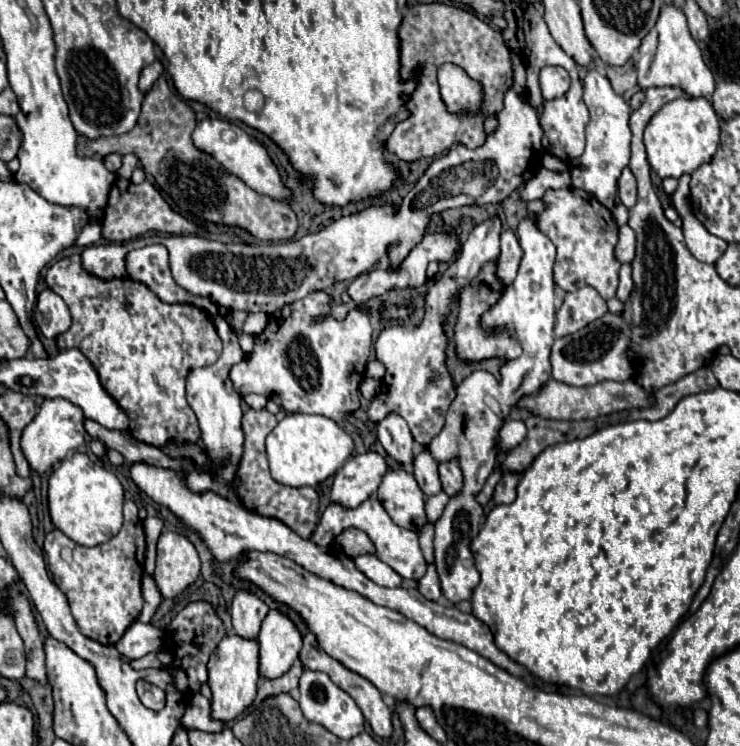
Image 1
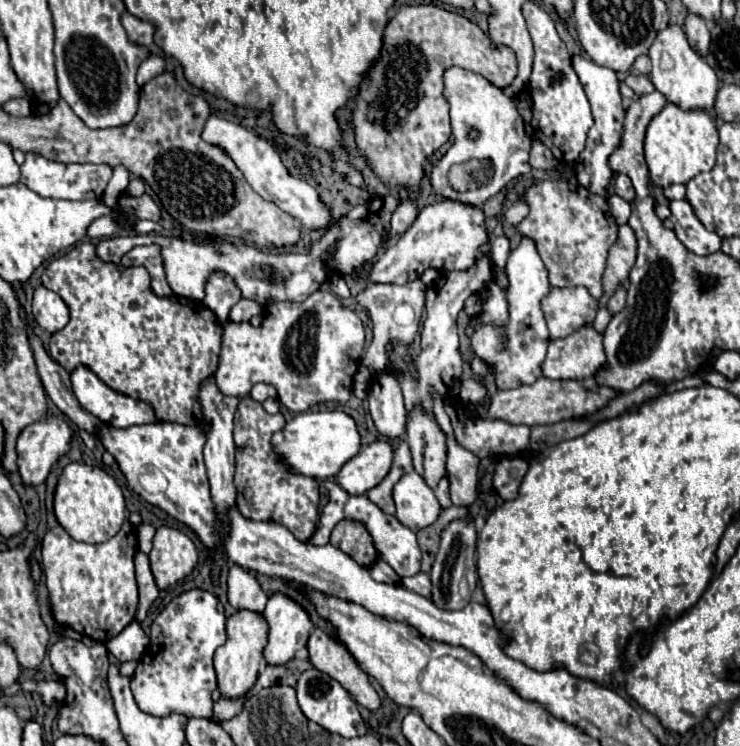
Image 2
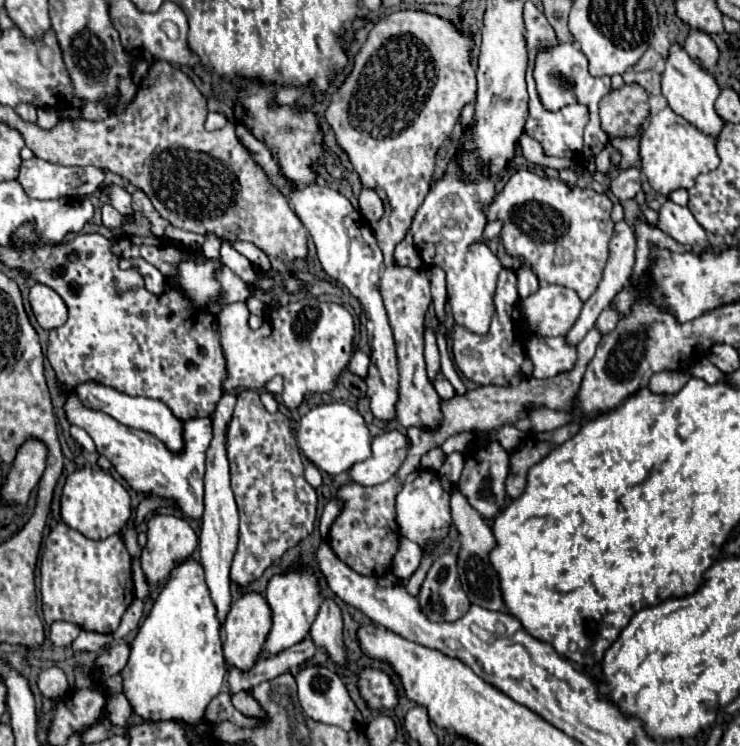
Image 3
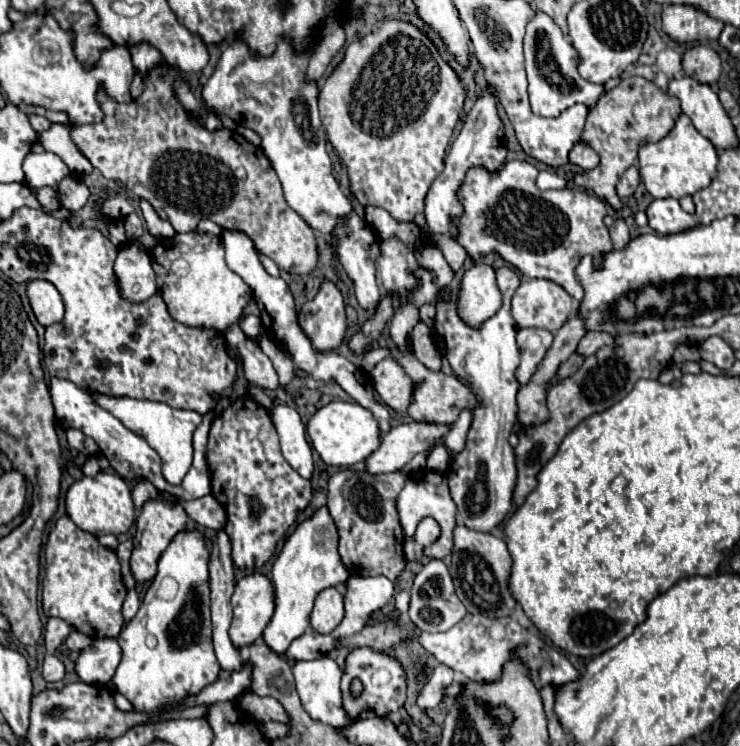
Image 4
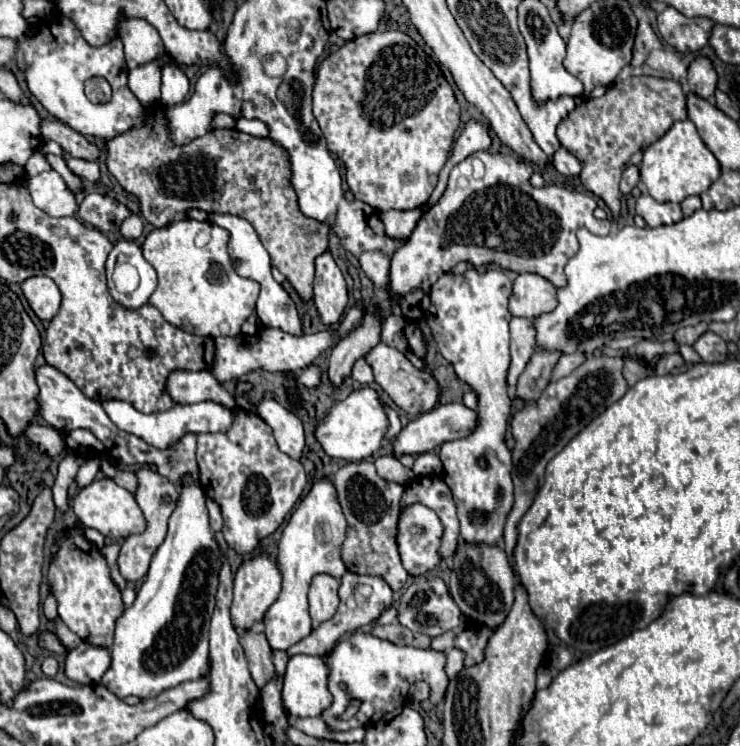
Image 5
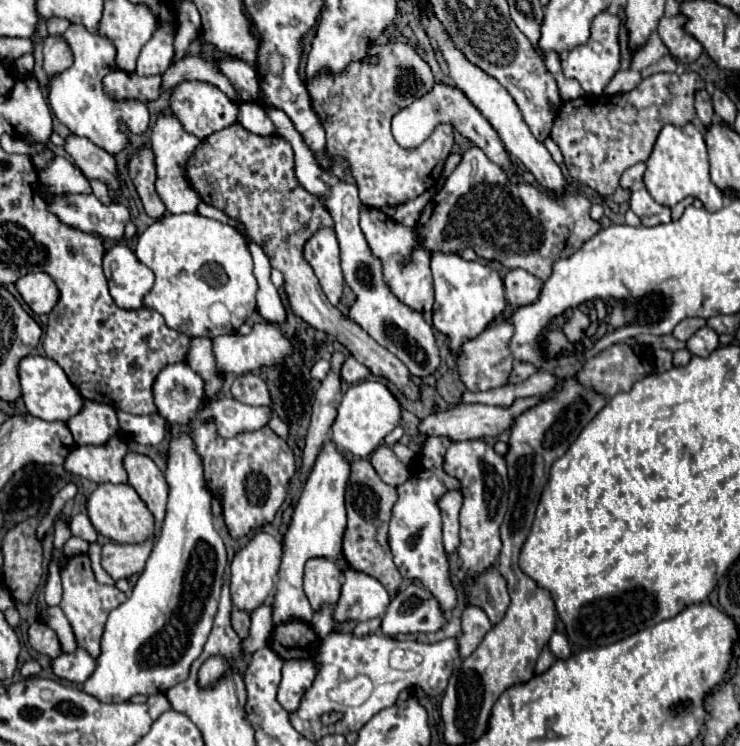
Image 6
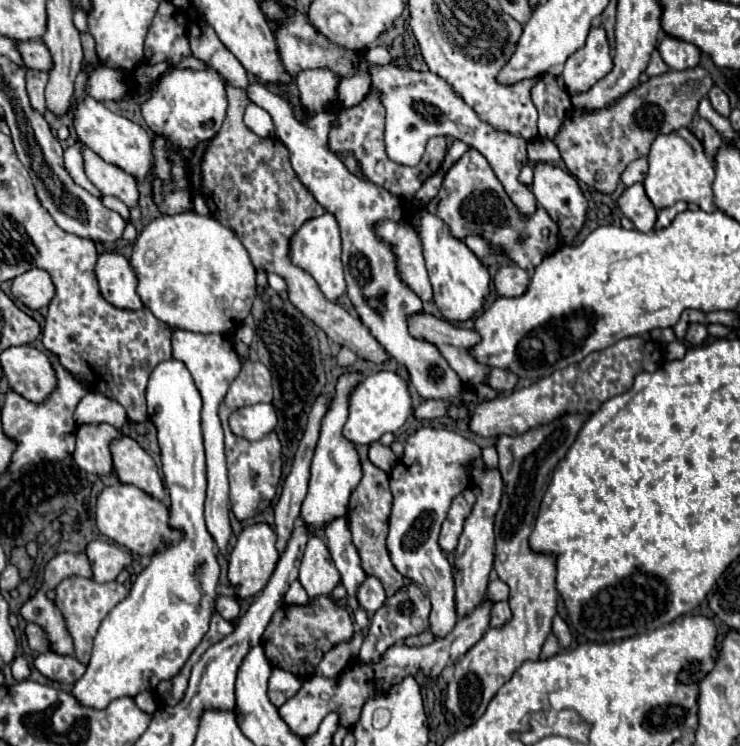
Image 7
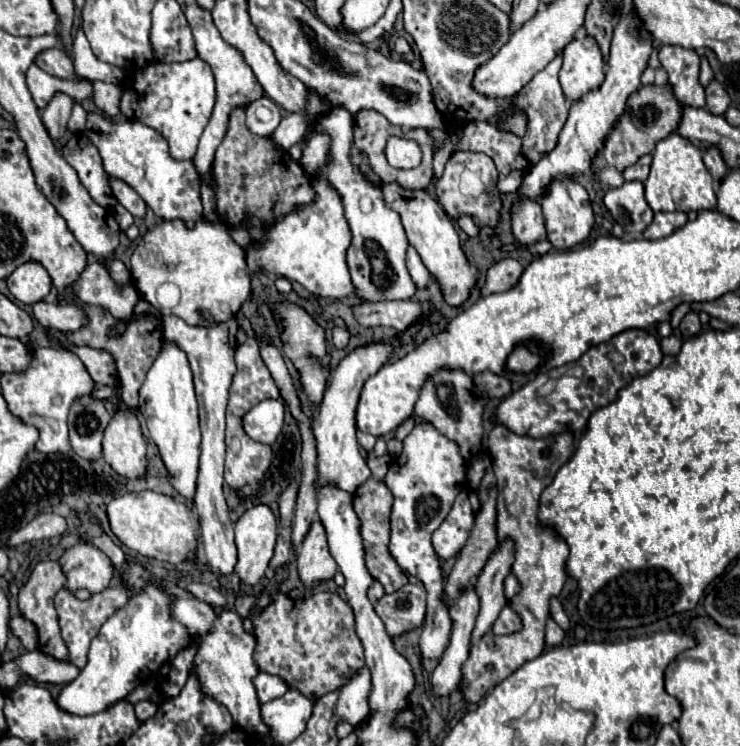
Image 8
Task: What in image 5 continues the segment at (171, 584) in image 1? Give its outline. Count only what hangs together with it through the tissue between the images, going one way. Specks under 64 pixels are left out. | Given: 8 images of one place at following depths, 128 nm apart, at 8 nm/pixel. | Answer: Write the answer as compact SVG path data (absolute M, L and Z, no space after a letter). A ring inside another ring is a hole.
M142 468L136 472L138 476L138 490L136 490L136 502L140 506L140 510L144 512L146 518L146 530L142 534L132 534L124 540L122 544L122 552L118 556L118 566L120 566L120 574L128 580L128 582L136 582L142 580L148 572L150 566L150 558L152 554L158 550L158 546L164 542L166 532L168 532L168 518L172 516L172 512L176 510L178 504L178 488L168 484L168 480L164 480L158 472L150 470L150 468Z

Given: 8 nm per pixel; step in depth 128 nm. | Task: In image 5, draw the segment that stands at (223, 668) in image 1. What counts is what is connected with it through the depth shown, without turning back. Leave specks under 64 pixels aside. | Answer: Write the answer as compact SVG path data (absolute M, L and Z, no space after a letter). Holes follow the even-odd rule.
M266 554L244 562L234 576L234 602L230 610L234 628L244 630L244 632L250 630L254 622L260 622L264 618L264 614L276 602L278 596L280 596L280 572L276 568L276 562L268 558Z

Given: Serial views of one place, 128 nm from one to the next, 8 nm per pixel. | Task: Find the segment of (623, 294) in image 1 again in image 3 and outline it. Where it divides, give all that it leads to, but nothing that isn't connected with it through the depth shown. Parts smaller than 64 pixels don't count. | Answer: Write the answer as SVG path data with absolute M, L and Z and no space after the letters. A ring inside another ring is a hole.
M610 304L608 308L604 308L602 310L602 314L598 316L598 320L596 320L596 328L604 334L604 332L610 332L612 328L616 328L616 324L618 324L618 318L620 314L618 314L618 310L616 310L616 306L614 304Z

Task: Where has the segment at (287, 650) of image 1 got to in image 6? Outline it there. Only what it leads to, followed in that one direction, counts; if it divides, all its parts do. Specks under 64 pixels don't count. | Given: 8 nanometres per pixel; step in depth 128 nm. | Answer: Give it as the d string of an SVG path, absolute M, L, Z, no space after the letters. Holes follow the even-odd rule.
M330 442L322 448L322 452L316 458L316 464L304 484L304 490L300 494L298 504L294 506L292 520L288 524L288 530L284 534L284 556L282 566L278 574L278 584L274 592L272 602L272 622L274 626L290 622L290 620L312 620L312 608L308 604L308 598L304 594L304 564L312 558L328 558L338 560L342 552L342 536L346 530L346 510L344 510L344 488L348 482L350 464L348 460L336 450L336 446Z

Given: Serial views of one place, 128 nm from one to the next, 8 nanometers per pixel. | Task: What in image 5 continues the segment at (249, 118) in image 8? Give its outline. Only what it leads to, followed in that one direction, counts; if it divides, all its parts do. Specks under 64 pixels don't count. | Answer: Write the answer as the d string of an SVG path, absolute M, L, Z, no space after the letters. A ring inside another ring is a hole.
M238 120L238 122L236 122L236 128L238 128L240 132L244 132L244 134L254 136L254 138L264 138L264 136L268 134L266 124L260 122L260 120Z

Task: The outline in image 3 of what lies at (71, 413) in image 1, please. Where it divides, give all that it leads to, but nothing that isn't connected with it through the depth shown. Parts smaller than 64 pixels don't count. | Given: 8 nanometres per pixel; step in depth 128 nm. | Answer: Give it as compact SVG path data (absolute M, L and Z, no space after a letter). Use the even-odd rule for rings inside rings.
M28 438L16 454L16 460L12 464L12 470L8 474L8 480L4 482L2 496L8 502L24 504L30 496L30 492L38 486L44 470L46 470L46 458L48 448L38 438Z

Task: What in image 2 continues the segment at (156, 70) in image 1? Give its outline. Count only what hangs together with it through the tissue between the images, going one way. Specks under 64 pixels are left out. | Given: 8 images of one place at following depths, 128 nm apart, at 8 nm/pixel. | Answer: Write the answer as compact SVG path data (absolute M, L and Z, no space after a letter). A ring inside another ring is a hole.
M150 56L150 58L146 58L146 60L140 64L140 68L138 68L136 84L138 84L138 86L144 86L144 84L150 82L154 76L162 74L164 68L166 68L164 58L160 58L160 56Z

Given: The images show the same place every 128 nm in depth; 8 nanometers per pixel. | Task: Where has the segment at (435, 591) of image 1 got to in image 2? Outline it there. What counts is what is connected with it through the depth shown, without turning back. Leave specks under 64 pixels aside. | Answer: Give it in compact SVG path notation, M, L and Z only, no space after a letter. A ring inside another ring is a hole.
M418 572L416 576L410 576L410 578L402 578L402 586L412 590L412 592L418 592L422 596L430 596L432 594L432 582L430 582L430 574L426 572Z

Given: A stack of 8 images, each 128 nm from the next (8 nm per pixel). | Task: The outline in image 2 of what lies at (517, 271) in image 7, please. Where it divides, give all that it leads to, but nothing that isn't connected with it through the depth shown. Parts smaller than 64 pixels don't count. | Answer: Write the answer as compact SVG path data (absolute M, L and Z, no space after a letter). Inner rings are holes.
M584 286L551 287L548 296L542 300L542 310L553 340L570 336L584 324L592 324L598 314L598 300L592 298Z

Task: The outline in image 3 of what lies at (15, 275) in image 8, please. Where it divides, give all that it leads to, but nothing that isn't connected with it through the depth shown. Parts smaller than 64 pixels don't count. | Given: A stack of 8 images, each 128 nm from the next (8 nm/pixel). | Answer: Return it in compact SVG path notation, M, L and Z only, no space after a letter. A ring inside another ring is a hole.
M34 284L30 288L30 306L38 324L46 330L58 328L68 320L68 308L64 300L44 284Z

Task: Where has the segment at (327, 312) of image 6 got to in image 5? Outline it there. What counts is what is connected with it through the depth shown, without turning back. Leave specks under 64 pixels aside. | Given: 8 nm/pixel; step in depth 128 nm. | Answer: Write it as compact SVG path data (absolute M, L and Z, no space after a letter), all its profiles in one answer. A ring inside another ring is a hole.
M154 102L146 106L146 116L142 126L132 126L126 132L116 134L114 138L104 142L108 150L108 170L118 180L118 184L132 192L140 200L142 216L154 228L166 228L176 220L184 220L188 210L198 208L208 214L214 212L228 212L248 220L254 230L258 232L264 248L272 258L272 266L276 266L296 288L302 300L312 298L312 282L314 282L314 262L324 250L328 248L328 226L320 224L318 220L306 218L298 204L296 192L288 184L288 160L284 160L284 152L276 148L266 138L252 138L244 136L242 132L234 130L210 130L208 134L188 142L172 146L170 142L170 120L166 116L166 106L162 102ZM378 344L372 348L366 356L366 362L374 370L374 380L384 388L384 392L394 400L398 408L402 408L408 414L424 414L430 412L438 406L440 402L440 384L438 380L422 368L416 368L400 350L388 346L388 344Z

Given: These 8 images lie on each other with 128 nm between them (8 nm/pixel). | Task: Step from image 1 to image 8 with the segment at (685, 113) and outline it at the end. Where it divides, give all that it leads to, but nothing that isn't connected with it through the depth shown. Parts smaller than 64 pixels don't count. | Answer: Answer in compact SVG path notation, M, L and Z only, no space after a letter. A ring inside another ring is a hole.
M672 132L668 138L660 140L652 154L650 176L644 182L646 202L654 212L672 212L672 210L716 210L714 180L708 168L702 162L702 150L690 140L682 138L678 132Z

